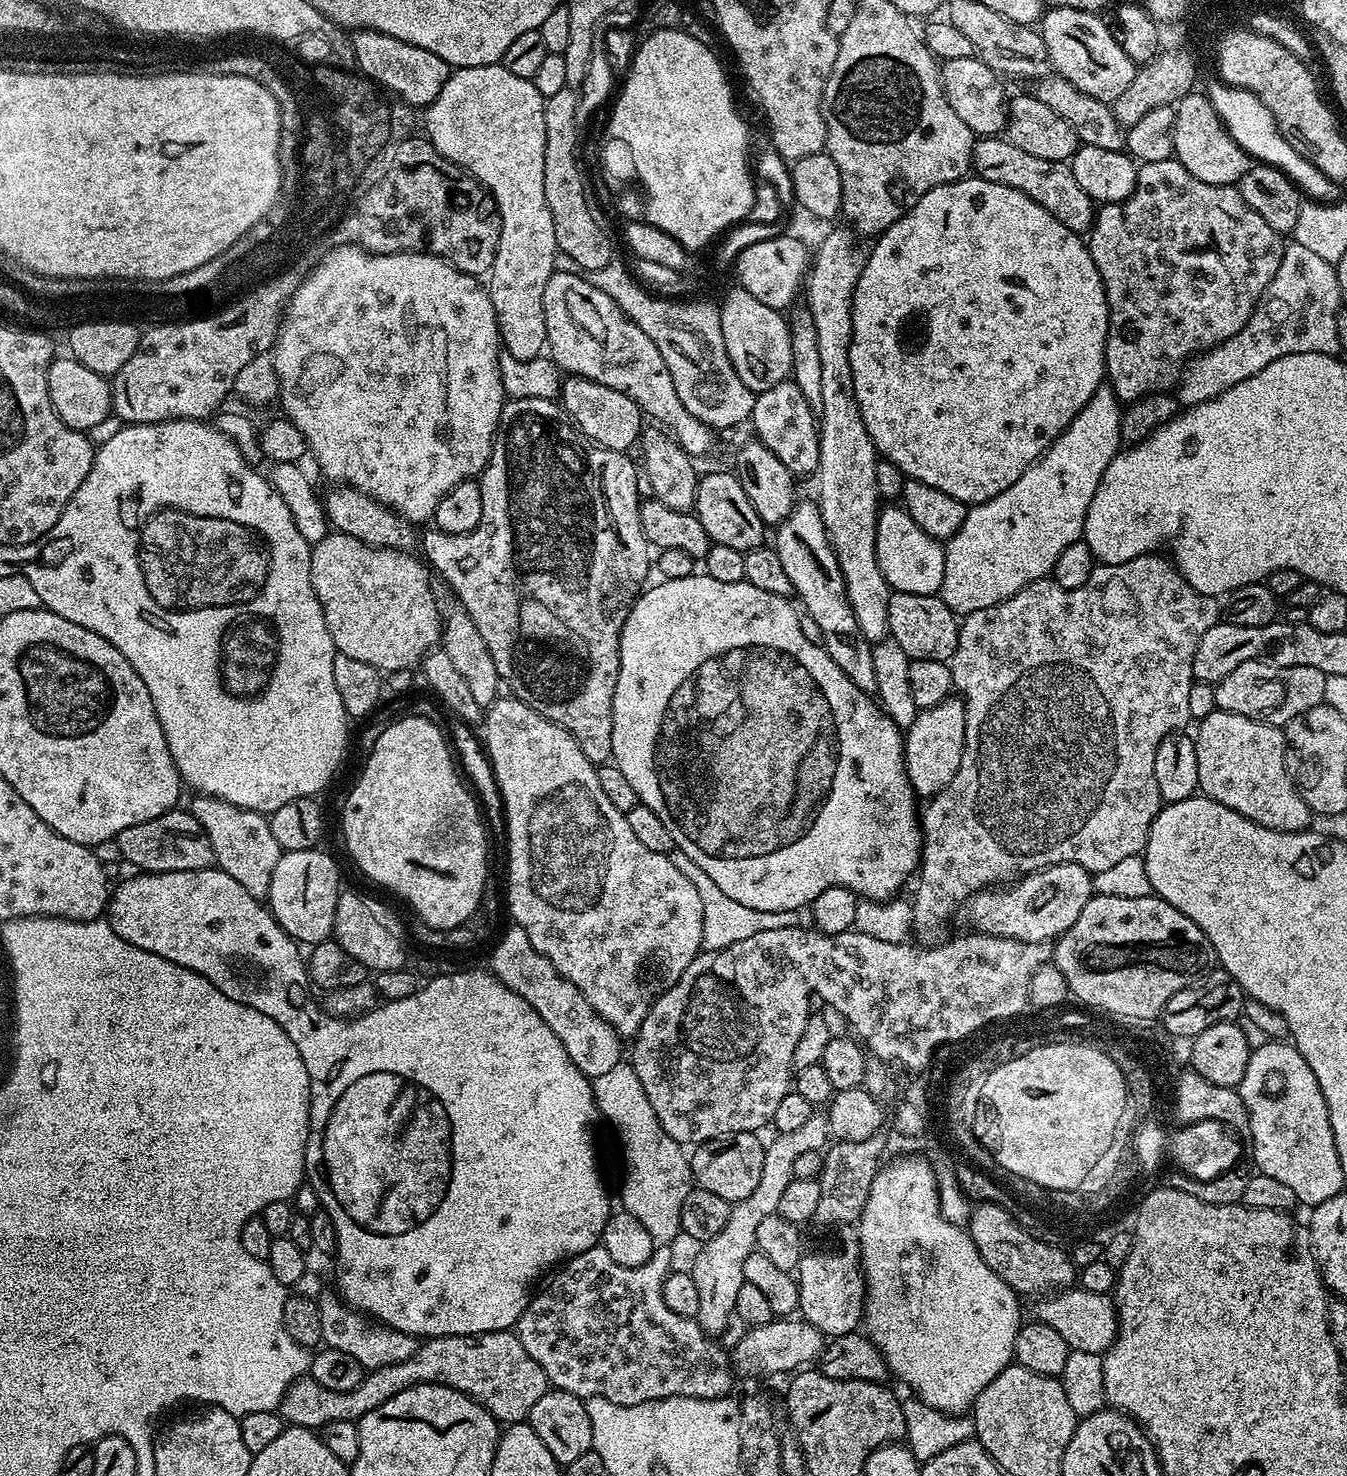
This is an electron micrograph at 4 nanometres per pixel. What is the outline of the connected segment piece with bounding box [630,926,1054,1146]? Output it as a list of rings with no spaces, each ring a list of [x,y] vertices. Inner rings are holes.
[[[799,926],[776,930],[763,930],[753,934],[750,938],[734,942],[733,945],[716,951],[701,951],[686,966],[686,970],[671,985],[672,988],[665,996],[660,996],[651,1001],[646,1018],[642,1022],[640,1032],[631,1041],[632,1057],[630,1063],[634,1074],[642,1082],[642,1090],[646,1090],[646,1098],[650,1098],[650,1106],[654,1106],[654,1114],[658,1114],[658,1122],[670,1138],[674,1138],[679,1144],[695,1146],[704,1144],[707,1140],[716,1140],[719,1136],[732,1136],[736,1132],[759,1133],[760,1128],[768,1128],[774,1118],[774,1110],[778,1110],[778,1102],[786,1098],[786,1094],[794,1084],[794,1048],[798,1046],[798,1038],[802,1038],[802,1030],[806,1030],[806,1022],[810,1015],[808,999],[812,995],[821,996],[836,1012],[841,1012],[848,1019],[851,1031],[866,1045],[867,1051],[877,1061],[887,1062],[889,1065],[901,1064],[909,1073],[916,1069],[918,1063],[924,1064],[928,1052],[936,1041],[942,1040],[950,1045],[953,1041],[965,1041],[975,1037],[979,1028],[992,1024],[995,1020],[1008,1020],[1011,1016],[1019,1014],[1023,1008],[1029,1007],[1028,981],[1038,970],[1038,966],[1049,963],[1054,956],[1054,948],[1051,943],[1022,942],[1014,938],[1002,938],[1001,936],[985,936],[983,934],[971,934],[972,936],[960,936],[957,940],[948,940],[937,948],[922,950],[911,948],[911,943],[891,944],[882,942],[882,938],[870,938],[870,934],[862,934],[855,930],[849,930],[842,934],[827,936],[824,932],[818,932],[811,927]]]

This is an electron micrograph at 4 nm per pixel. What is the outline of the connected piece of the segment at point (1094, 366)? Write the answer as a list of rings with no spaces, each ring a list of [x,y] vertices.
[[[975,174],[969,175],[963,180],[934,186],[934,190],[927,192],[906,215],[898,218],[898,222],[894,222],[887,230],[875,237],[873,244],[876,245],[873,246],[872,252],[870,248],[867,253],[864,269],[858,278],[858,286],[854,290],[852,299],[850,368],[854,378],[854,394],[858,398],[858,406],[862,410],[862,422],[866,422],[866,430],[874,442],[877,453],[883,459],[894,462],[894,466],[898,466],[898,470],[902,470],[907,479],[926,482],[926,486],[934,486],[934,490],[943,490],[944,493],[950,494],[950,498],[958,498],[958,502],[969,506],[986,502],[990,498],[1002,494],[1002,490],[1006,490],[1006,486],[1014,486],[1014,482],[1018,482],[1018,478],[1022,478],[1024,471],[1040,459],[1040,455],[1062,435],[1066,426],[1070,426],[1070,422],[1078,414],[1078,410],[1082,410],[1086,406],[1086,402],[1090,402],[1090,398],[1105,383],[1104,351],[1108,341],[1108,299],[1102,282],[1102,274],[1098,274],[1098,266],[1094,264],[1094,258],[1081,233],[1070,230],[1070,226],[1062,226],[1062,222],[1058,222],[1058,218],[1054,218],[1054,214],[1050,214],[1050,210],[1046,210],[1038,202],[1034,202],[1034,198],[1022,194],[1022,190],[1014,190],[1010,186],[1002,186],[998,182],[982,180]]]

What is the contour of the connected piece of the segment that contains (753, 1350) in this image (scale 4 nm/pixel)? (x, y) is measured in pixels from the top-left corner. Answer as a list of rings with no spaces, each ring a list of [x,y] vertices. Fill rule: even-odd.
[[[774,1318],[768,1324],[758,1324],[748,1332],[733,1348],[730,1348],[732,1367],[744,1376],[756,1376],[759,1372],[795,1373],[817,1359],[826,1347],[826,1337],[810,1322],[800,1318]]]

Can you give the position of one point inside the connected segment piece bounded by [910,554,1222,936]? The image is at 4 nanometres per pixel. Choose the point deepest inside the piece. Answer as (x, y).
(1068, 693)

